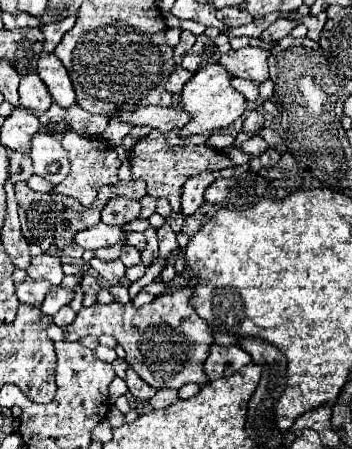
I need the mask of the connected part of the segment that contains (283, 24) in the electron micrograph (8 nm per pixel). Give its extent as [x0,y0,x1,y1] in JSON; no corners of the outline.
[261,19,297,41]

